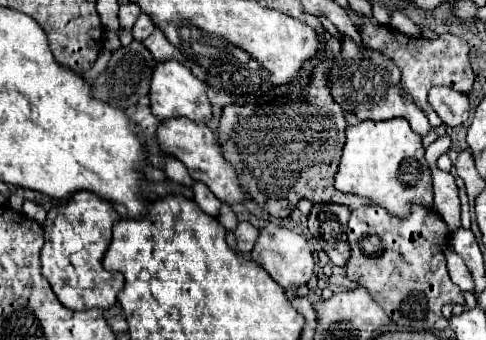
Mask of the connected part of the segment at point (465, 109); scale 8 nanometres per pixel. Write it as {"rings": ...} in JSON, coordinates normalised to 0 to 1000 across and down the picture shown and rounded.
{"rings":[[[893,253],[881,276],[881,300],[909,347],[909,359],[926,376],[951,371],[963,353],[967,312],[959,276],[947,276],[922,253]]]}

